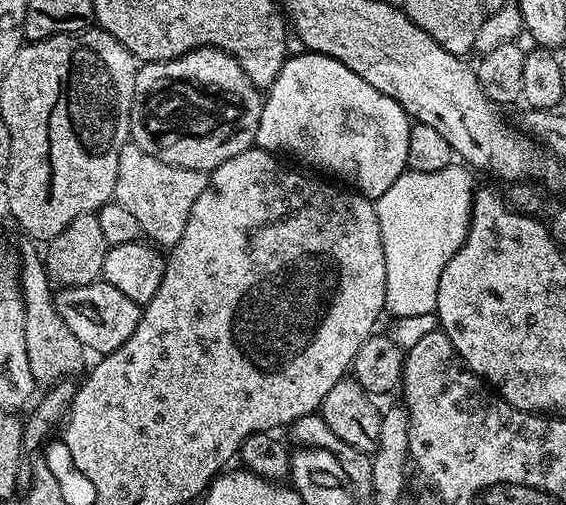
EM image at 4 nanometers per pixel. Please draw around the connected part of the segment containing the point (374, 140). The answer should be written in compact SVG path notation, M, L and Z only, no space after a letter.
M297 52L286 57L279 76L275 76L273 83L267 87L261 103L256 149L268 150L274 156L290 154L309 166L330 170L334 179L342 178L337 180L348 184L364 198L379 199L407 169L407 136L411 119L401 105L391 100L391 96L383 96L371 88L367 80L348 72L333 74L333 69L334 60L326 54Z

